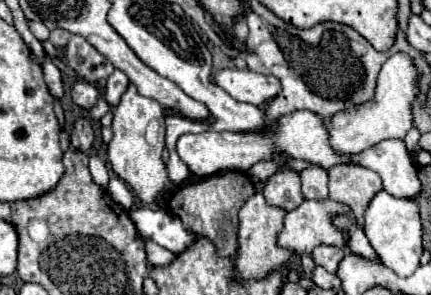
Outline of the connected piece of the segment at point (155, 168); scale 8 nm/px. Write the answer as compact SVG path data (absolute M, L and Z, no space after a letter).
M134 85L122 95L120 103L112 109L114 121L112 131L114 137L108 143L108 161L114 173L134 191L134 195L150 205L164 191L168 179L168 167L162 159L164 149L164 109L150 97L144 97L136 91Z

